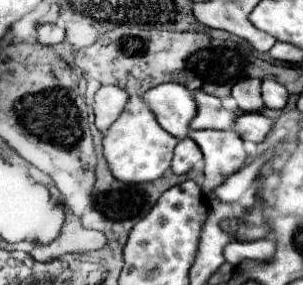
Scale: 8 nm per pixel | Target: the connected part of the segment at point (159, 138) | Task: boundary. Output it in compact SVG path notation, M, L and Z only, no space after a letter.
M129 98L125 110L117 118L117 122L103 132L103 156L115 180L127 184L143 184L161 178L173 158L173 148L177 146L177 138L165 132L151 110L147 110L141 98Z

